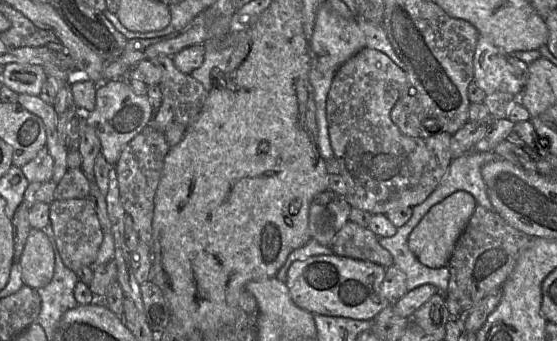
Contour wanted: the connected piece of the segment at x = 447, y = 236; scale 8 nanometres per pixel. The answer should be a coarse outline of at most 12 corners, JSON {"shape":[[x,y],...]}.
{"shape":[[456,191],[408,238],[418,261],[447,266],[476,206]]}

